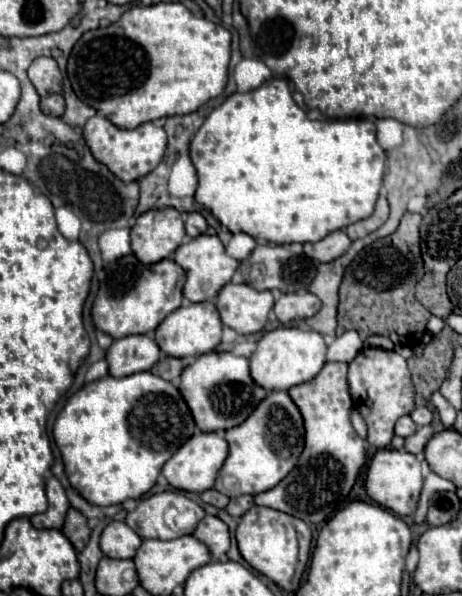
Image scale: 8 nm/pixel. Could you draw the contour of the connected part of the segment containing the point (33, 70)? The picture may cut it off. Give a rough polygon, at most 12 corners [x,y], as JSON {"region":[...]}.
{"region":[[36,58],[28,78],[42,98],[62,92],[54,58]]}

